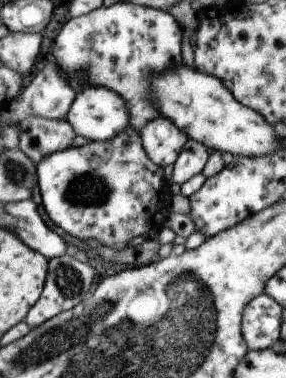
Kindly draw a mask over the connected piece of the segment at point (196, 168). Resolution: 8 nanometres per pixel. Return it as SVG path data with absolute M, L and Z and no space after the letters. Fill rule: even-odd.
M188 138L172 165L172 182L180 185L192 176L200 174L209 153L202 143Z

